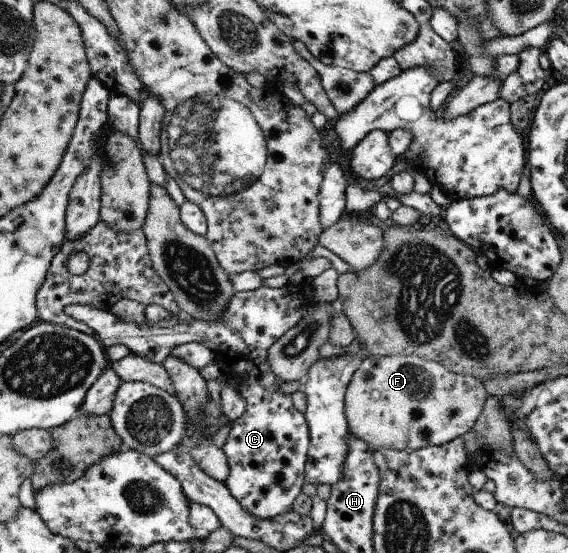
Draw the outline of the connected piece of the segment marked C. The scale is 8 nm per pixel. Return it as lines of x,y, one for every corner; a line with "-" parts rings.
303,279
299,283
287,283
280,288
261,286
253,291
236,292
219,321
199,321
181,312
177,323
171,328
147,325
147,322
141,325
127,323
127,321
117,319
117,315
113,315
111,311
97,309
91,305
73,304
67,307
67,313
73,319
91,327
97,335
96,339
100,340
105,349
114,345
124,345
133,355
141,355
143,359
156,364
162,364
172,353
173,347
181,344
195,342
208,347
223,366
224,377
234,375
239,380
238,392
247,402
243,415
232,422
229,437
223,445
223,451
228,456
231,468
225,485
233,497
243,505
245,511
251,511
251,515
255,515
257,519
275,519
277,515
289,513
302,493
303,483
306,481
305,467
308,461
308,447
311,445
311,432
304,414
295,409
291,395
281,390
283,381
271,371
267,363
267,351
271,349
273,343
279,341
292,327
295,327
314,304
315,297
311,293
311,279

